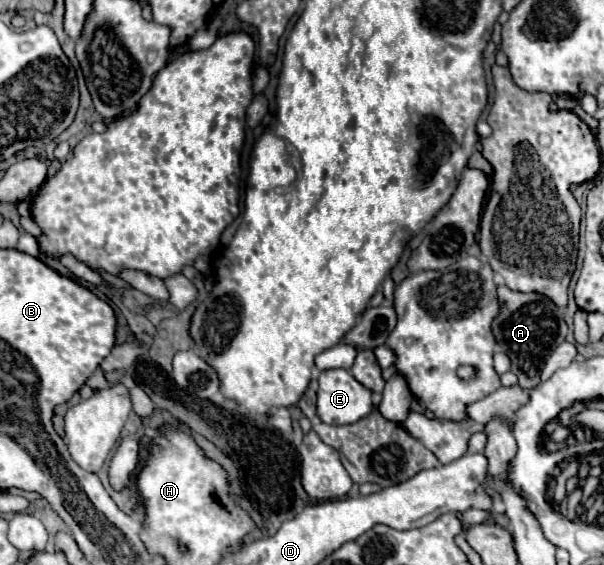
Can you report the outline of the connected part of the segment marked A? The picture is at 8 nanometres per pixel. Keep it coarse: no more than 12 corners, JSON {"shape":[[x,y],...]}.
{"shape":[[497,287],[499,351],[519,387],[539,385],[567,323],[541,293]]}

